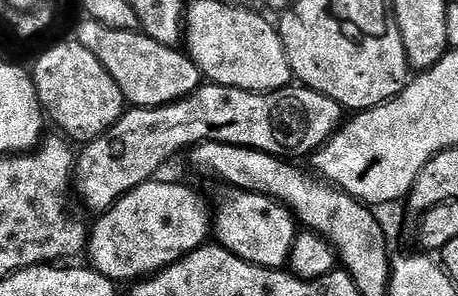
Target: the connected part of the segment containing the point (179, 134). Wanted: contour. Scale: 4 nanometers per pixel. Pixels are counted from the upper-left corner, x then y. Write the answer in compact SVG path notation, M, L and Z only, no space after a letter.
M203 82L196 87L193 94L181 98L172 104L160 108L128 107L121 119L105 134L96 140L86 141L82 145L75 161L74 191L83 199L83 204L94 214L102 214L125 194L129 194L137 186L154 180L159 172L178 152L186 153L205 142L225 142L233 146L245 146L253 150L261 150L270 156L295 158L291 156L307 156L319 151L332 134L339 131L345 123L345 110L333 98L321 94L312 88L288 86L276 92L246 92L229 86L221 86Z

